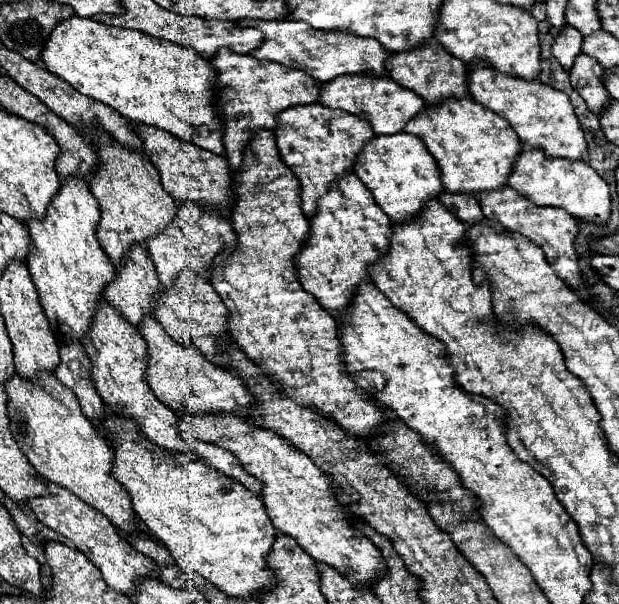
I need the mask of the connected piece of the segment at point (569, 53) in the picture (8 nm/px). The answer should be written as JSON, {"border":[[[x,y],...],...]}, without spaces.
{"border":[[[564,25],[560,35],[552,43],[552,55],[558,59],[558,63],[570,71],[576,55],[582,53],[582,35],[580,31],[572,29],[570,25]]]}

